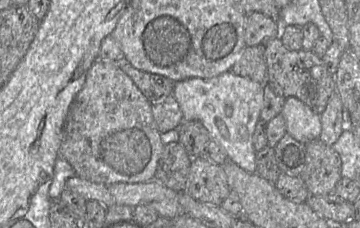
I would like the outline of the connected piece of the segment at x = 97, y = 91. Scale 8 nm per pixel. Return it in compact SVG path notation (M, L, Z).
M97 58L69 108L59 157L72 166L77 176L111 185L155 179L163 150L161 132L152 115L152 103L114 61Z

